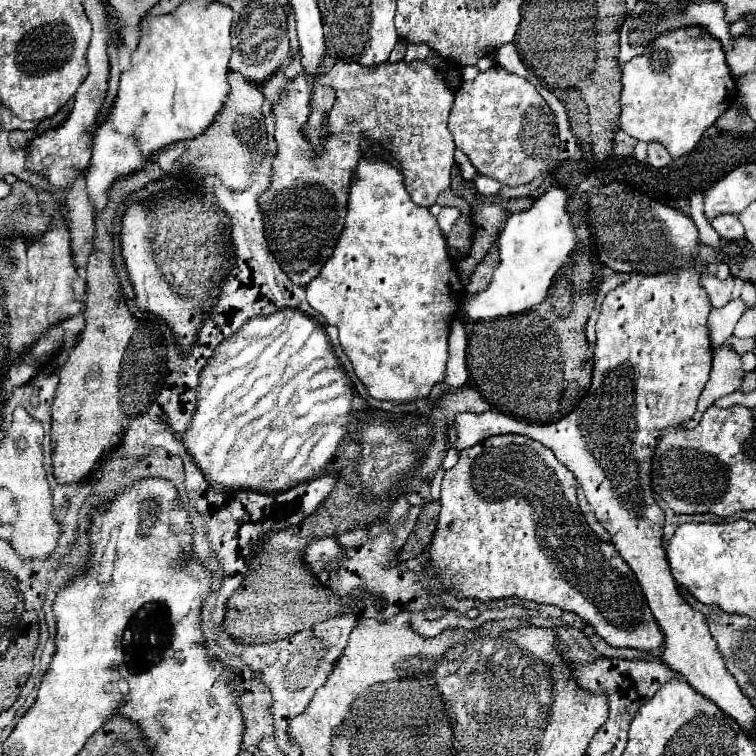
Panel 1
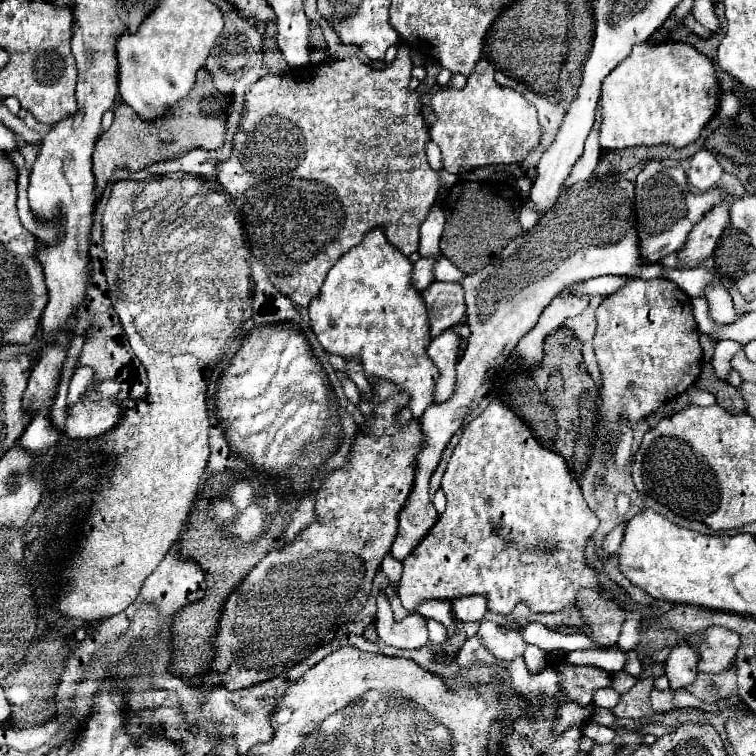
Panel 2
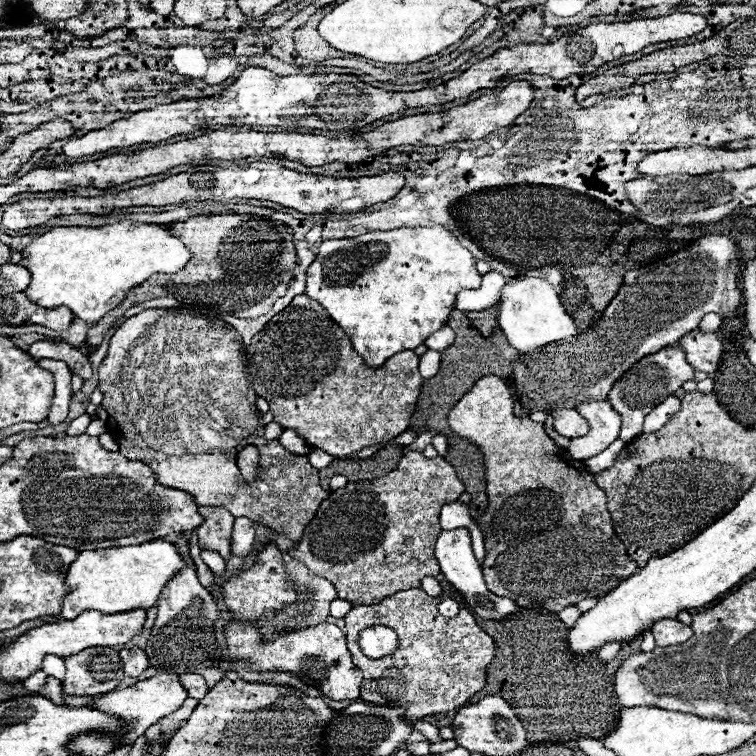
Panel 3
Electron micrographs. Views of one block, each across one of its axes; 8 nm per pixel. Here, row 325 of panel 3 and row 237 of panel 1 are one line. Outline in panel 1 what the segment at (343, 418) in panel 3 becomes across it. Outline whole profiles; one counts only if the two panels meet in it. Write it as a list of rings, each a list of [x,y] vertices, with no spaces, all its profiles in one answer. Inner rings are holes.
[[[426,60],[416,62],[386,62],[374,68],[362,68],[354,62],[336,62],[330,72],[320,78],[322,84],[328,84],[336,90],[336,104],[328,112],[328,126],[330,138],[324,142],[322,152],[318,156],[312,154],[312,146],[304,140],[302,126],[308,118],[308,100],[310,100],[310,86],[306,84],[304,74],[296,76],[288,88],[282,92],[280,102],[274,106],[276,114],[276,142],[278,142],[278,156],[274,160],[274,180],[270,188],[262,194],[260,202],[266,214],[266,238],[270,250],[278,258],[282,270],[288,278],[298,284],[306,286],[314,274],[326,262],[330,250],[338,234],[342,232],[342,220],[346,212],[346,186],[350,184],[352,170],[362,154],[366,144],[380,144],[386,148],[400,164],[404,174],[404,186],[410,198],[420,206],[432,206],[442,190],[450,186],[450,168],[454,164],[454,140],[448,132],[448,114],[454,102],[454,92],[446,86],[444,76],[434,70]]]

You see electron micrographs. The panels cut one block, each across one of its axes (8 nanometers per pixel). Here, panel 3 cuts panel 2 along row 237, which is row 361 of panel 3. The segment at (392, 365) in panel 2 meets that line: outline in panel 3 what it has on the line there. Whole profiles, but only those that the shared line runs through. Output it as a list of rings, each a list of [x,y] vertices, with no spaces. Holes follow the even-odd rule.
[[[418,226],[418,228],[396,228],[396,230],[382,230],[382,232],[368,232],[356,238],[334,238],[334,240],[324,240],[320,244],[320,250],[314,258],[314,262],[308,266],[306,272],[306,294],[320,302],[320,306],[334,318],[334,322],[338,322],[338,326],[342,326],[346,330],[346,334],[352,340],[354,350],[364,356],[364,362],[372,368],[378,368],[386,362],[386,358],[404,352],[404,350],[414,350],[416,346],[424,344],[424,340],[438,330],[442,324],[446,324],[446,320],[450,318],[450,312],[454,308],[454,300],[456,294],[464,288],[478,288],[480,286],[482,276],[476,272],[476,258],[470,254],[470,250],[466,250],[444,226]]]

